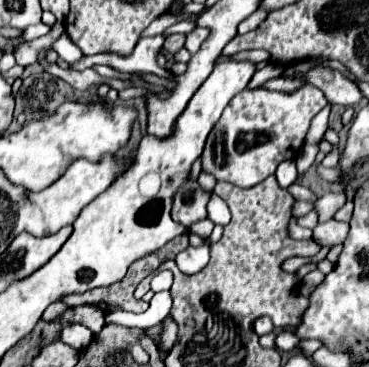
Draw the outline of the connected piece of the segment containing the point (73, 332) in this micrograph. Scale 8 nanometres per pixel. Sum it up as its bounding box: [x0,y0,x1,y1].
[61,323,93,351]

